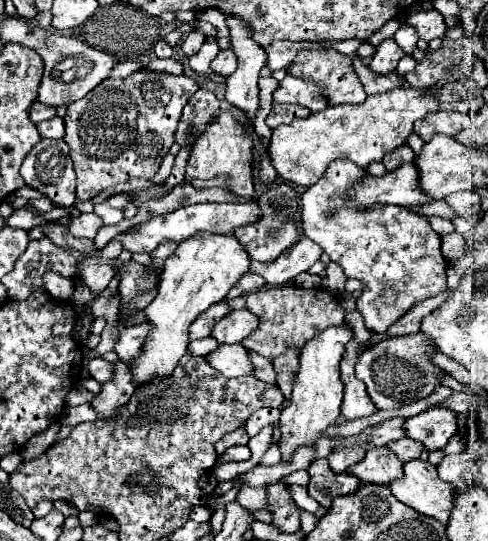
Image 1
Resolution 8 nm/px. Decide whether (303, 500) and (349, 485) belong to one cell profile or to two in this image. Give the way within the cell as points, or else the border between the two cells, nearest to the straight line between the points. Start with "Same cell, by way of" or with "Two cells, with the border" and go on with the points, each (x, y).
Two cells, with the border (306, 487), (309, 492), (309, 496), (317, 500), (317, 502), (319, 502), (321, 506)

